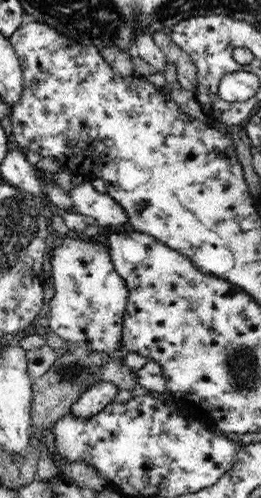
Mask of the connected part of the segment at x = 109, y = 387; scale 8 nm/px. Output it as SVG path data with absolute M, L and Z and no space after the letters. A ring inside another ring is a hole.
M99 381L87 389L77 398L77 402L71 406L69 414L75 415L77 419L92 419L105 406L113 403L113 398L120 390L113 383Z

